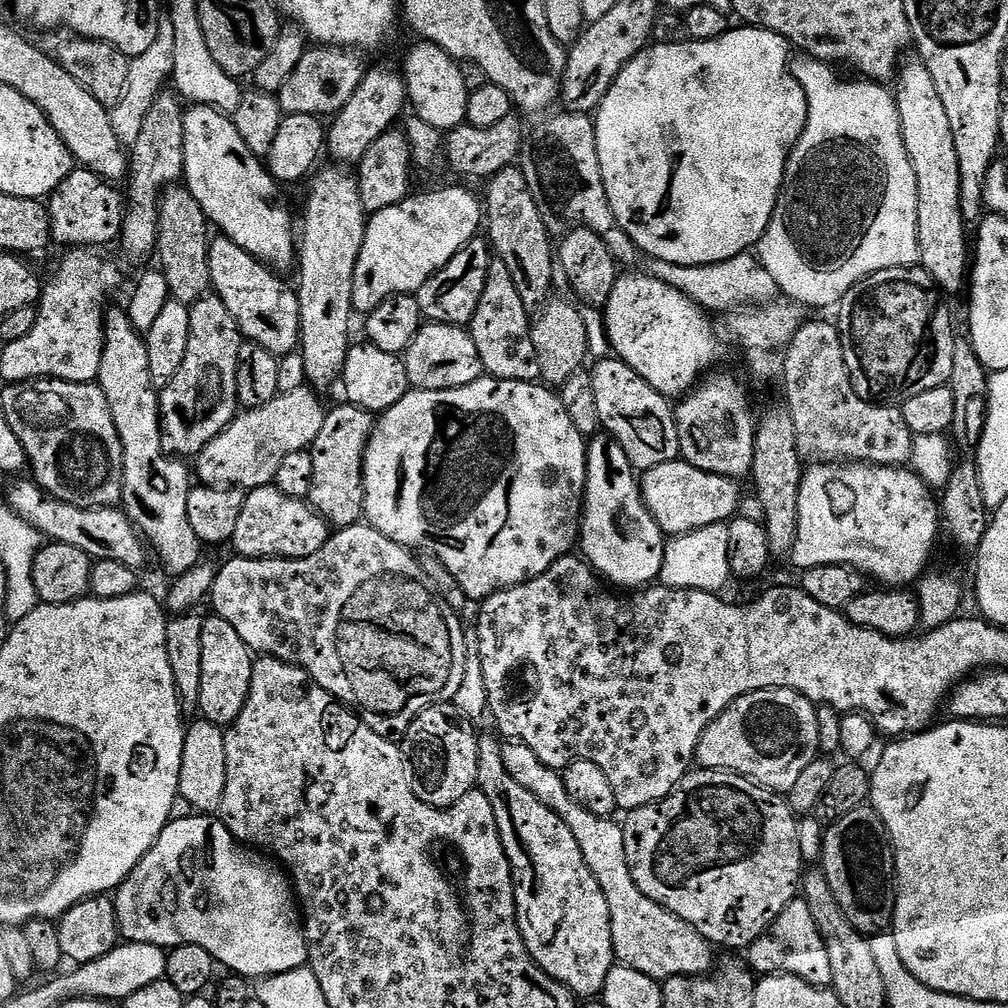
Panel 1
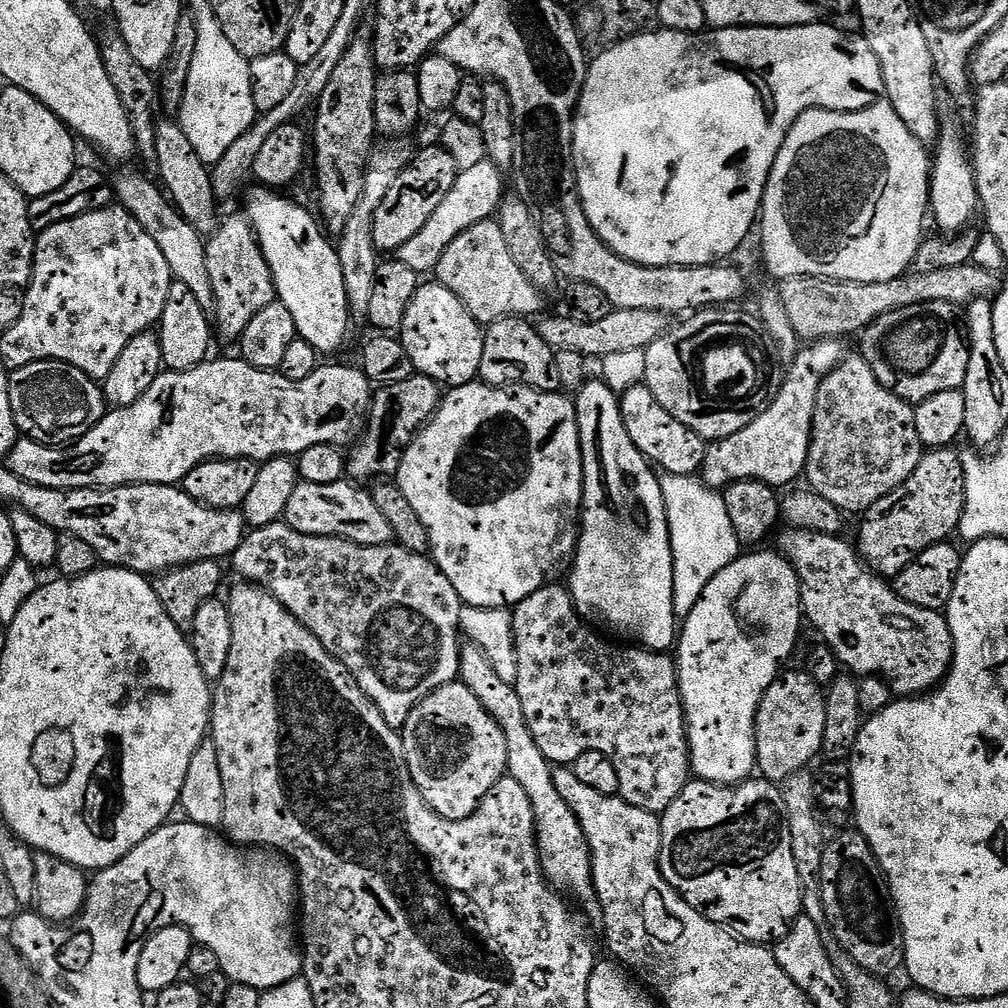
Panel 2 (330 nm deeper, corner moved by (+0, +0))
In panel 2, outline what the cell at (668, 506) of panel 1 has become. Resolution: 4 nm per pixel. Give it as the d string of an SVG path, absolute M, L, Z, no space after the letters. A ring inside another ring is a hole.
M843 339L817 340L801 347L796 359L791 361L784 377L784 384L780 393L772 399L772 405L750 426L738 430L738 434L730 434L730 438L715 441L704 453L702 479L710 488L723 490L735 480L760 480L763 484L771 484L773 488L783 489L783 484L792 484L796 479L805 475L808 466L808 445L814 422L814 410L818 402L820 382L831 375L833 371L846 359Z

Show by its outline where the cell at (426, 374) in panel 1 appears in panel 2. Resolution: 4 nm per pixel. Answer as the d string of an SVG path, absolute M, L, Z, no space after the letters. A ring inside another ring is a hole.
M421 283L417 287L406 318L398 329L398 339L406 354L410 354L410 362L414 362L419 375L428 376L449 389L461 388L480 375L485 329L445 284L431 283Z

